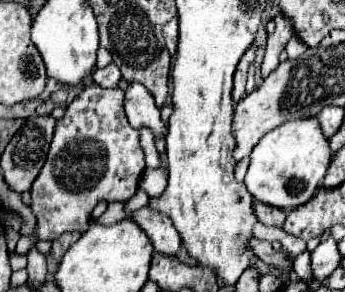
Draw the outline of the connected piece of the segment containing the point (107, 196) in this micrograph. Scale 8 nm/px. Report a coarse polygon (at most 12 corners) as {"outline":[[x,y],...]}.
{"outline":[[96,83],[56,121],[32,185],[36,241],[88,229],[144,173],[124,91]]}

